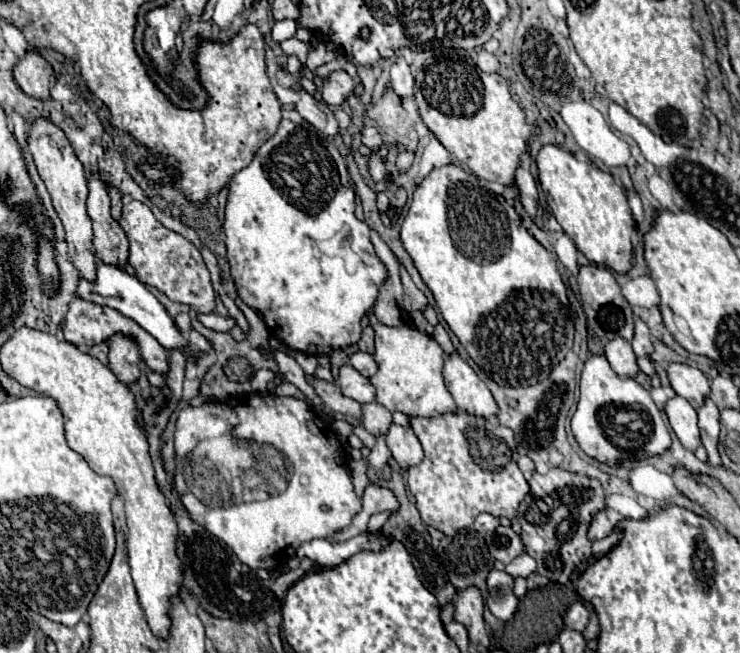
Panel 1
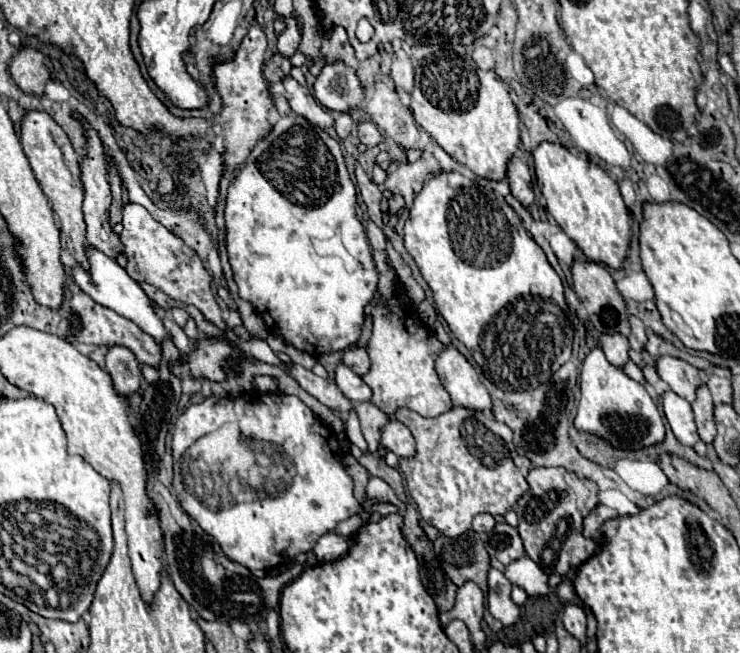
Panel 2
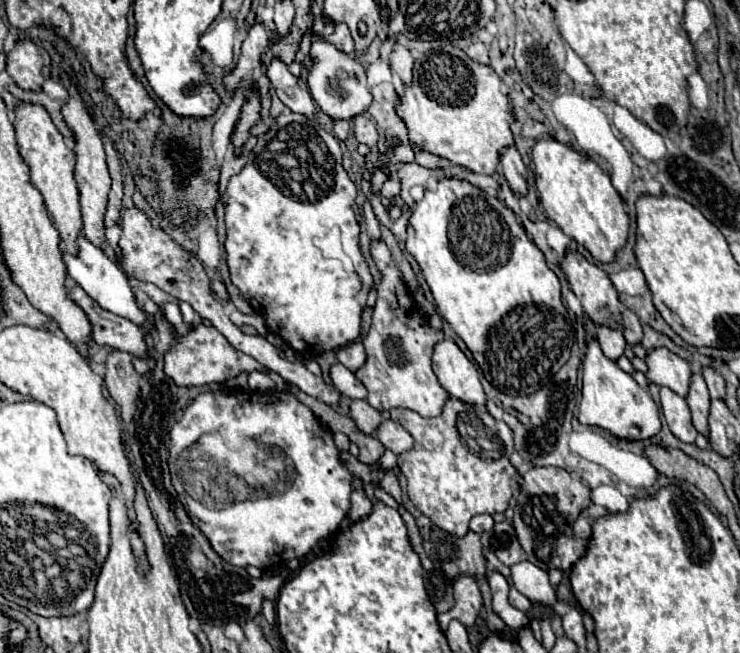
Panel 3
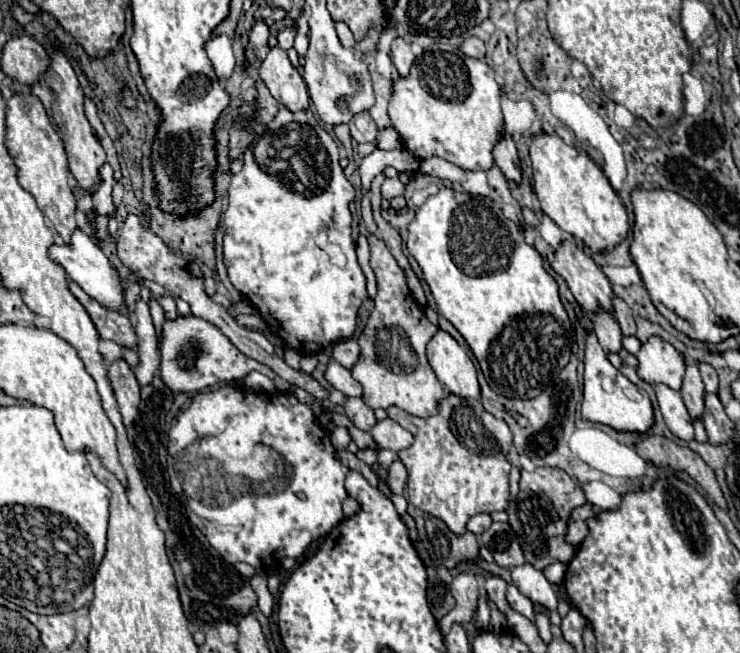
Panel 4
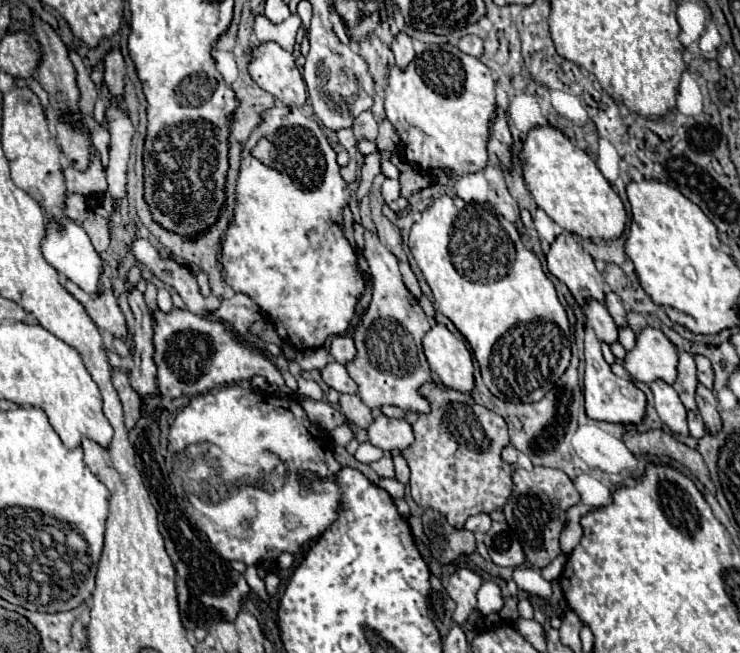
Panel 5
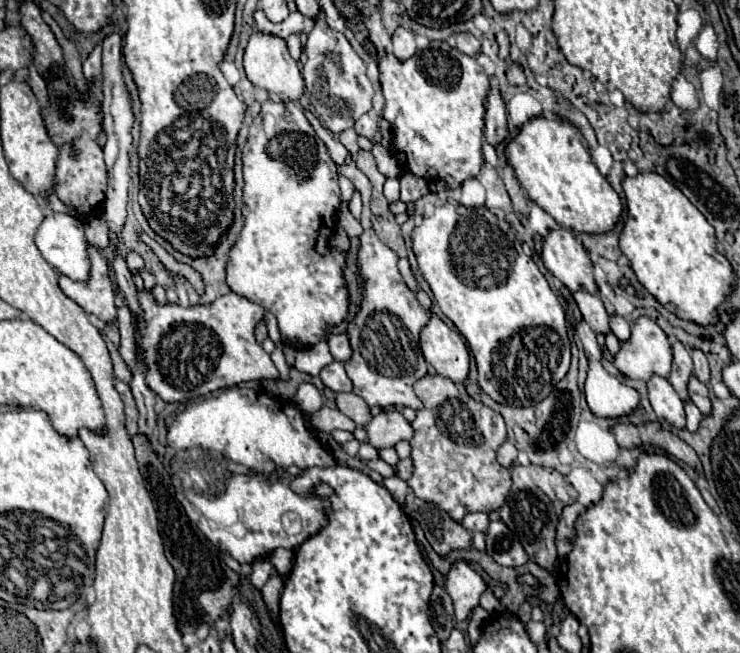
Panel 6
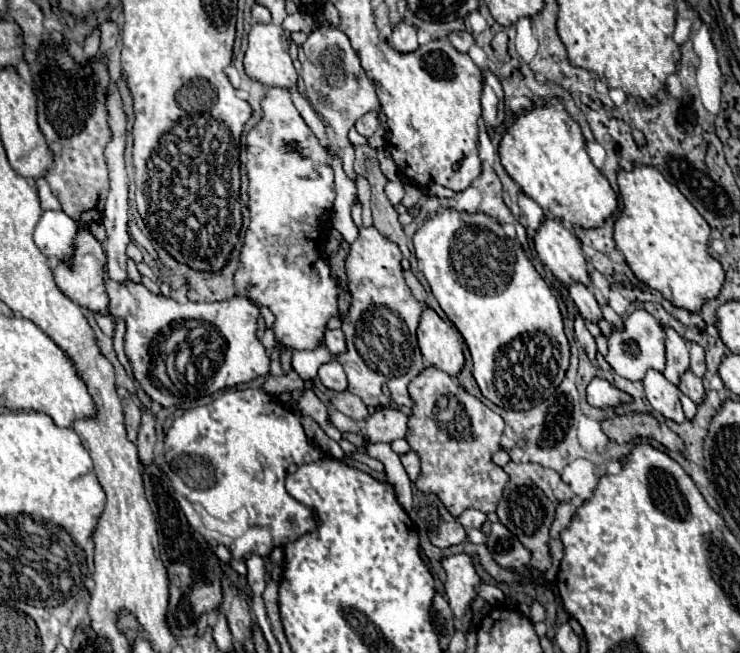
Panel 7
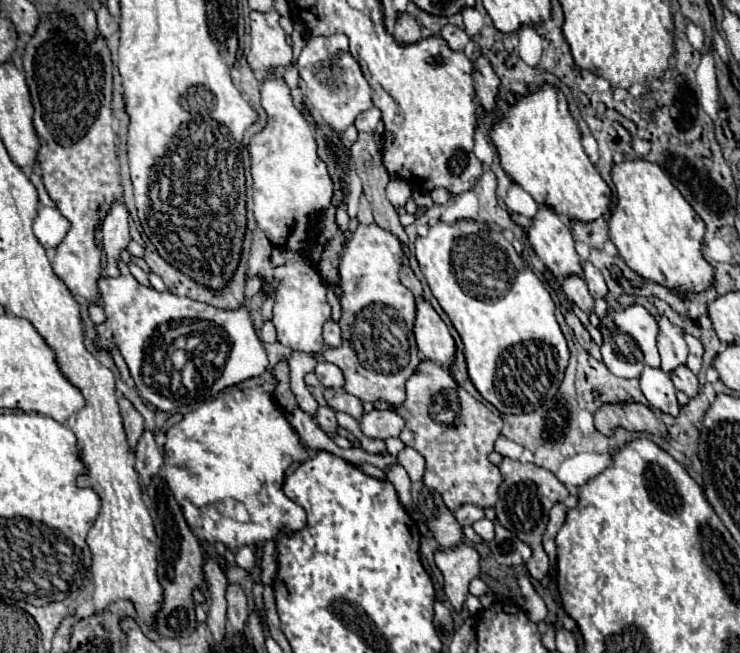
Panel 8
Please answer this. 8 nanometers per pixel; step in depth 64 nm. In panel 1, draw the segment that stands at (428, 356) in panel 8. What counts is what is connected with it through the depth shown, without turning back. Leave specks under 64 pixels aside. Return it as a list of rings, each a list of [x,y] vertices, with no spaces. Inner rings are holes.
[[[458,354],[446,358],[444,382],[458,410],[482,418],[498,414],[498,404],[494,402],[488,386],[476,376],[476,372]]]

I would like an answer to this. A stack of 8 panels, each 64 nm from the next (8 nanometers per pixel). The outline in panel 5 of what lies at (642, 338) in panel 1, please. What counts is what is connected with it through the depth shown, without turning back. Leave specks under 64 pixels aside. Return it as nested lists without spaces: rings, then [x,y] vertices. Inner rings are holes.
[[[608,294],[606,296],[606,306],[608,306],[608,312],[612,314],[612,318],[616,320],[616,324],[620,328],[626,328],[628,326],[628,320],[626,320],[626,310],[624,310],[624,304],[622,300],[616,296],[616,294]]]

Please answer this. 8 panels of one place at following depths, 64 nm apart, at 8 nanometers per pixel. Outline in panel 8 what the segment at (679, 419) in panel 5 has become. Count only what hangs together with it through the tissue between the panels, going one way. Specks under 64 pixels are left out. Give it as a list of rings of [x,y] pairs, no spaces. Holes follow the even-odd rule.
[[[646,366],[640,376],[640,388],[652,408],[658,408],[660,412],[670,414],[670,416],[680,414],[680,404],[676,400],[676,388],[660,368]]]

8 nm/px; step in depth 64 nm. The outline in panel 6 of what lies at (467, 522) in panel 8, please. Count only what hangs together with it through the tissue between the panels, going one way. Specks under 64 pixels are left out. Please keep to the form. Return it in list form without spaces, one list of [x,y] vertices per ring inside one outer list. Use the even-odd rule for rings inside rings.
[[[474,512],[474,514],[468,514],[464,520],[462,520],[462,526],[470,532],[486,532],[488,530],[488,524],[490,524],[490,518],[488,514],[484,512]]]

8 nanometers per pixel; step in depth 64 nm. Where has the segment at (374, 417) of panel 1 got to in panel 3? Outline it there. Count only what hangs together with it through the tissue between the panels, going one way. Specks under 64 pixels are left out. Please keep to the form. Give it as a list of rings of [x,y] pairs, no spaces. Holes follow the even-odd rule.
[[[354,400],[350,404],[350,416],[356,422],[358,430],[366,436],[374,436],[374,430],[380,426],[382,416],[376,408],[372,408],[366,400]]]

